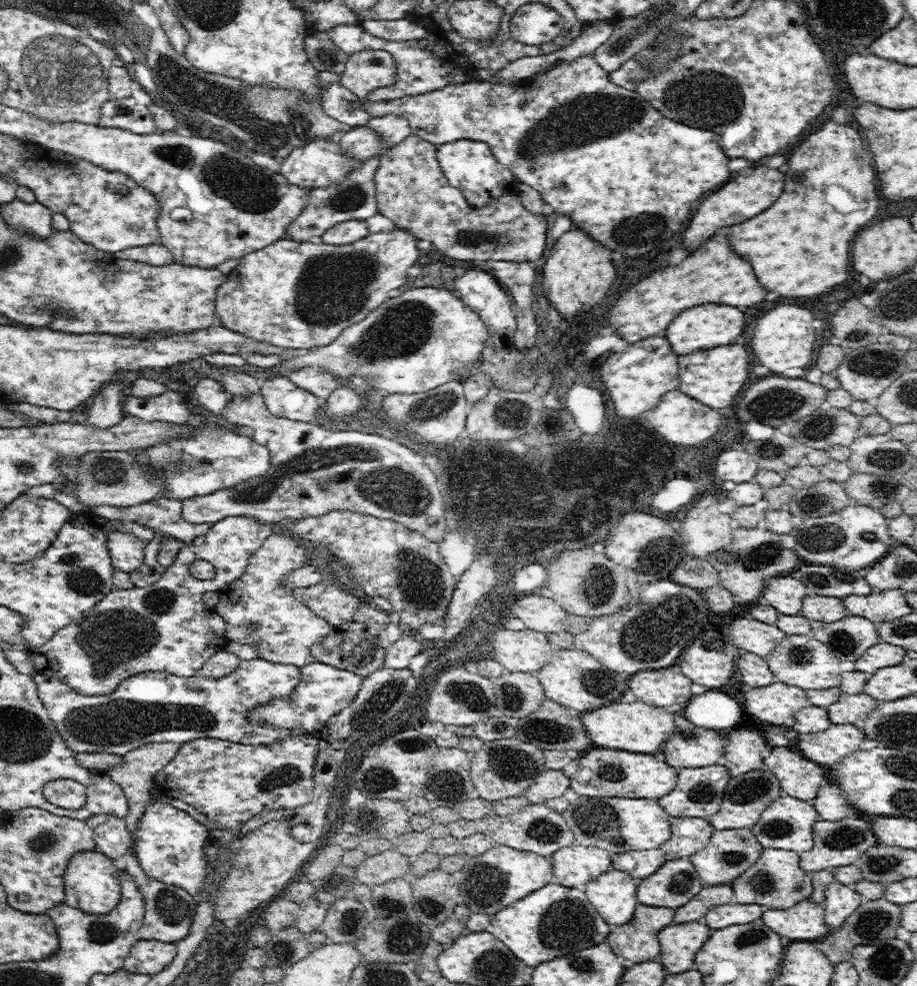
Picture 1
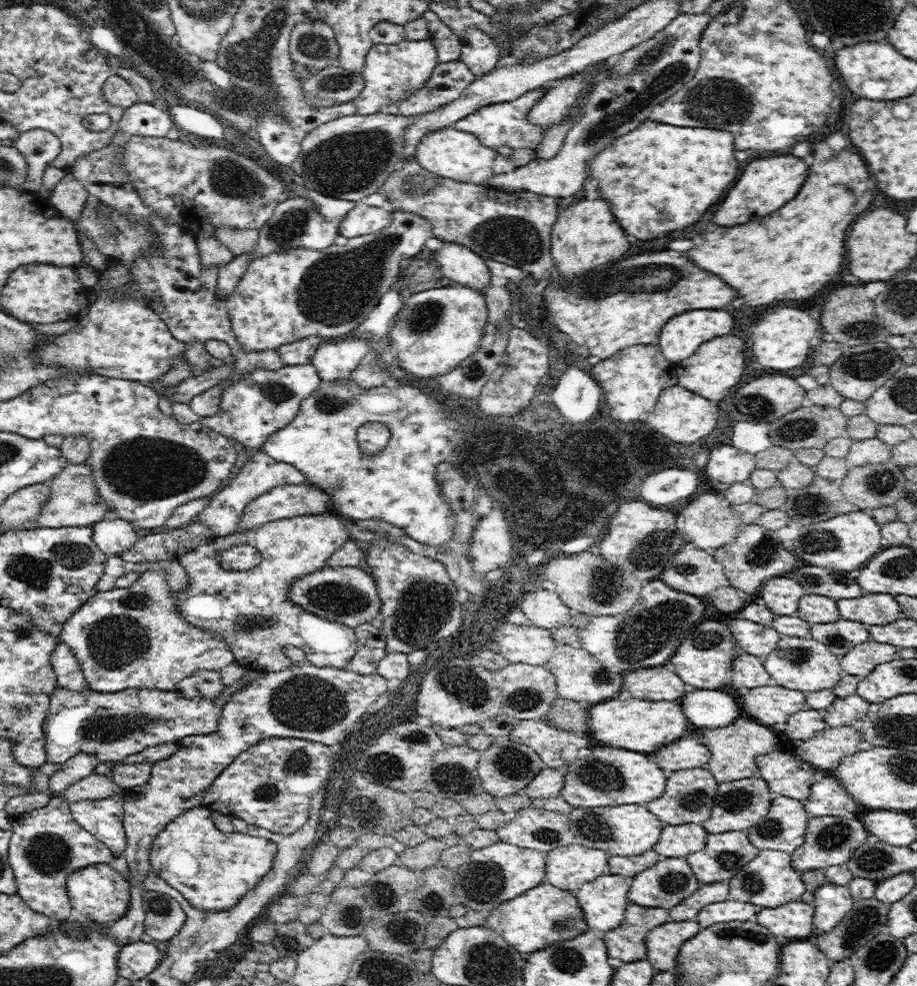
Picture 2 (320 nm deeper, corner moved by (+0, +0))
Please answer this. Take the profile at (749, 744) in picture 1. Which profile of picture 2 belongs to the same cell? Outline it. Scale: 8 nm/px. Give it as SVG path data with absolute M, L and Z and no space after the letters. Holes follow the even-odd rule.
M744 716L732 721L732 724L715 729L702 729L701 739L705 741L711 752L707 768L720 783L733 780L747 779L758 775L758 756L771 753L775 750L777 735L769 725L762 725L756 721L748 720Z

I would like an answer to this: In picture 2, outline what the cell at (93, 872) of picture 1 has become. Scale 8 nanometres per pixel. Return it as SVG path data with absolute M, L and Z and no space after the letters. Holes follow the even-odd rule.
M108 863L90 864L78 868L67 878L67 894L70 897L72 911L81 920L93 921L97 925L108 925L124 916L129 910L130 884L128 878Z

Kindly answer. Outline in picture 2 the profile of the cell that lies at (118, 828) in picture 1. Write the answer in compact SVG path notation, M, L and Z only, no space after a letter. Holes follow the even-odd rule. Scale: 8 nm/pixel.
M123 795L67 803L75 821L97 840L106 844L115 858L124 853L127 848L127 835L123 828Z

